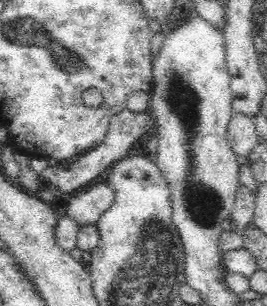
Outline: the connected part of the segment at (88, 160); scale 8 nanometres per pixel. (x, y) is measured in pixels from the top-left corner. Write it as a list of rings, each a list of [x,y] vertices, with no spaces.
[[[129,109],[120,111],[111,118],[106,136],[103,137],[103,141],[99,145],[82,154],[78,161],[67,165],[67,167],[47,166],[41,174],[42,181],[47,185],[57,187],[63,193],[75,192],[75,189],[98,178],[109,165],[127,156],[131,147],[153,128],[155,128],[155,117],[149,115],[147,111],[131,111]]]

